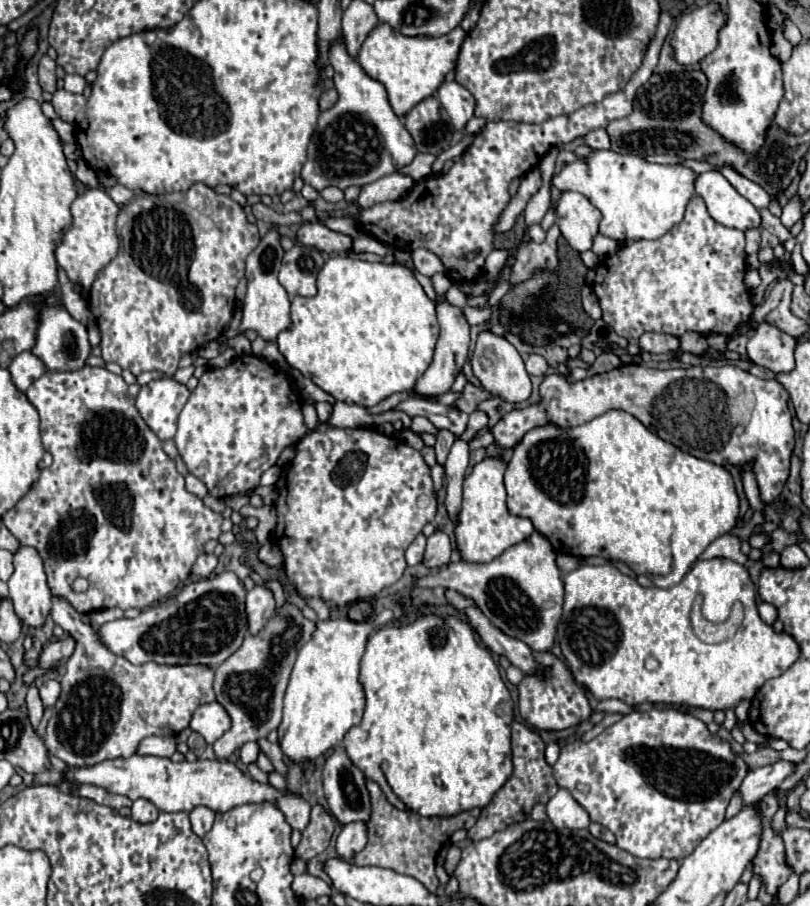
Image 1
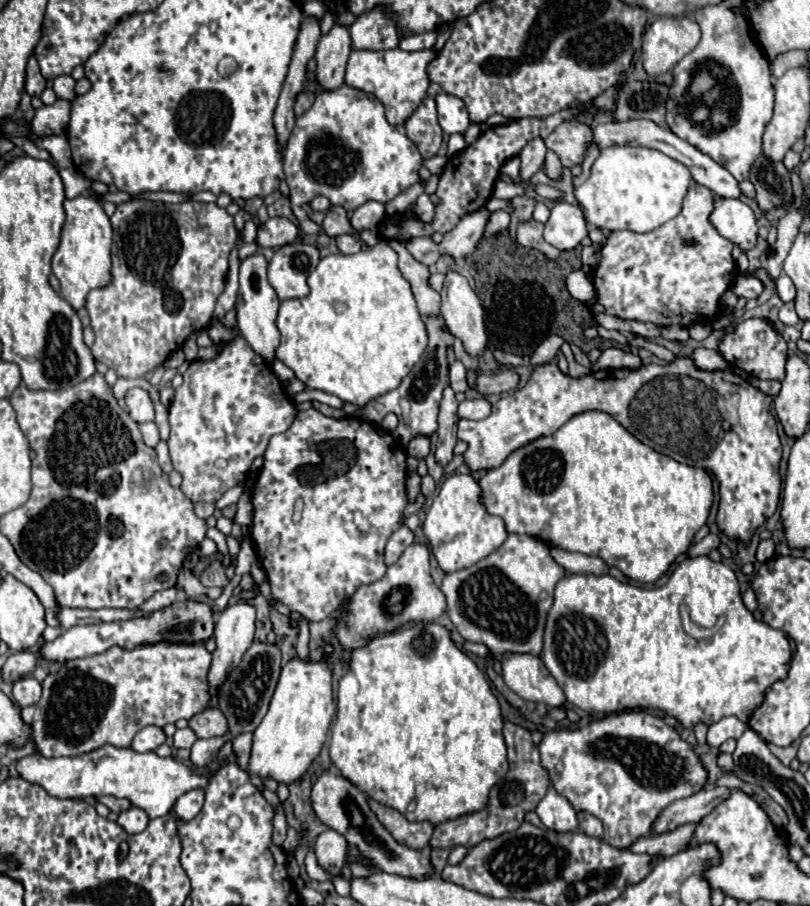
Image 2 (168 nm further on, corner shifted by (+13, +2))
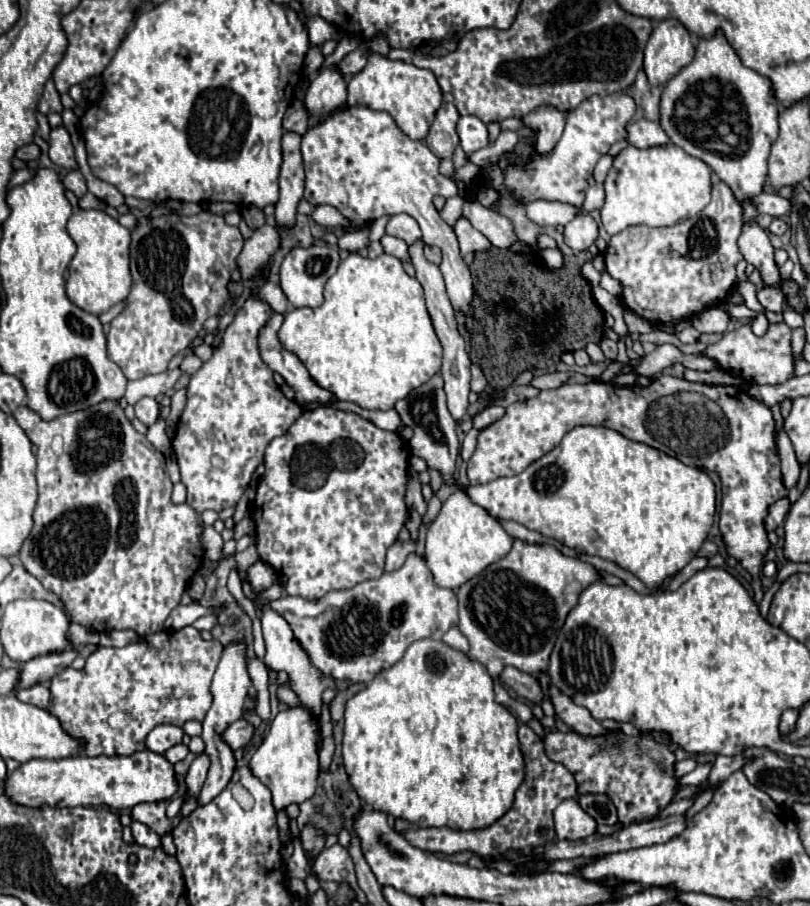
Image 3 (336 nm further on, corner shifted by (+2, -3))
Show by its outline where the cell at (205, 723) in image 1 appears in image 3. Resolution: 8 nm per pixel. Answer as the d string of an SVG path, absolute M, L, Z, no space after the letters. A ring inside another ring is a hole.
M241 718L241 720L233 722L233 724L223 732L223 740L225 740L233 750L239 750L239 748L245 748L245 746L251 742L253 732L255 732L255 726Z

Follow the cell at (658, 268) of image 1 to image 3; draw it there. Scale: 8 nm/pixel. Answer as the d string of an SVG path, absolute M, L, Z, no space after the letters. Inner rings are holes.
M713 176L711 202L697 216L665 228L629 226L611 236L605 268L623 284L625 306L653 324L669 324L725 302L737 280L735 266L743 258L737 248L741 216L743 210L729 186Z

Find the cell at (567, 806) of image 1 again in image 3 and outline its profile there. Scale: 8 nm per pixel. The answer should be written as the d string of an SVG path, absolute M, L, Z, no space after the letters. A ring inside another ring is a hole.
M575 798L563 800L555 808L555 832L559 840L581 840L595 834L597 822L581 810Z

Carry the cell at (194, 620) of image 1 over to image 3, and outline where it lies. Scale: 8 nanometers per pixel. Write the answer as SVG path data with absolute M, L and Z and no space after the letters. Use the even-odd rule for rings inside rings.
M67 648L63 652L45 654L45 656L33 658L31 662L21 664L19 674L23 674L23 678L19 678L19 690L51 680L61 670L65 670L67 666L71 666L71 662L75 660L75 656L77 656L77 652L73 648Z

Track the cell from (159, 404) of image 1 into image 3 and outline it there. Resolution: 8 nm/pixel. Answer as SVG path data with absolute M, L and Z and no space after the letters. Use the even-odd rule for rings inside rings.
M141 398L135 404L135 416L137 416L137 420L141 420L147 426L155 424L155 420L159 416L159 406L157 406L155 398Z

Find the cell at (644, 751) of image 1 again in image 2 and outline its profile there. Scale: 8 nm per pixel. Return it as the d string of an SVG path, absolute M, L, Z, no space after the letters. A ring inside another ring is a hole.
M646 711L604 717L576 731L546 731L538 749L552 787L566 797L576 811L586 811L600 819L604 825L602 839L618 849L628 849L640 837L652 837L652 825L668 805L702 791L708 783L708 769L702 765L694 745L684 741L662 717Z

